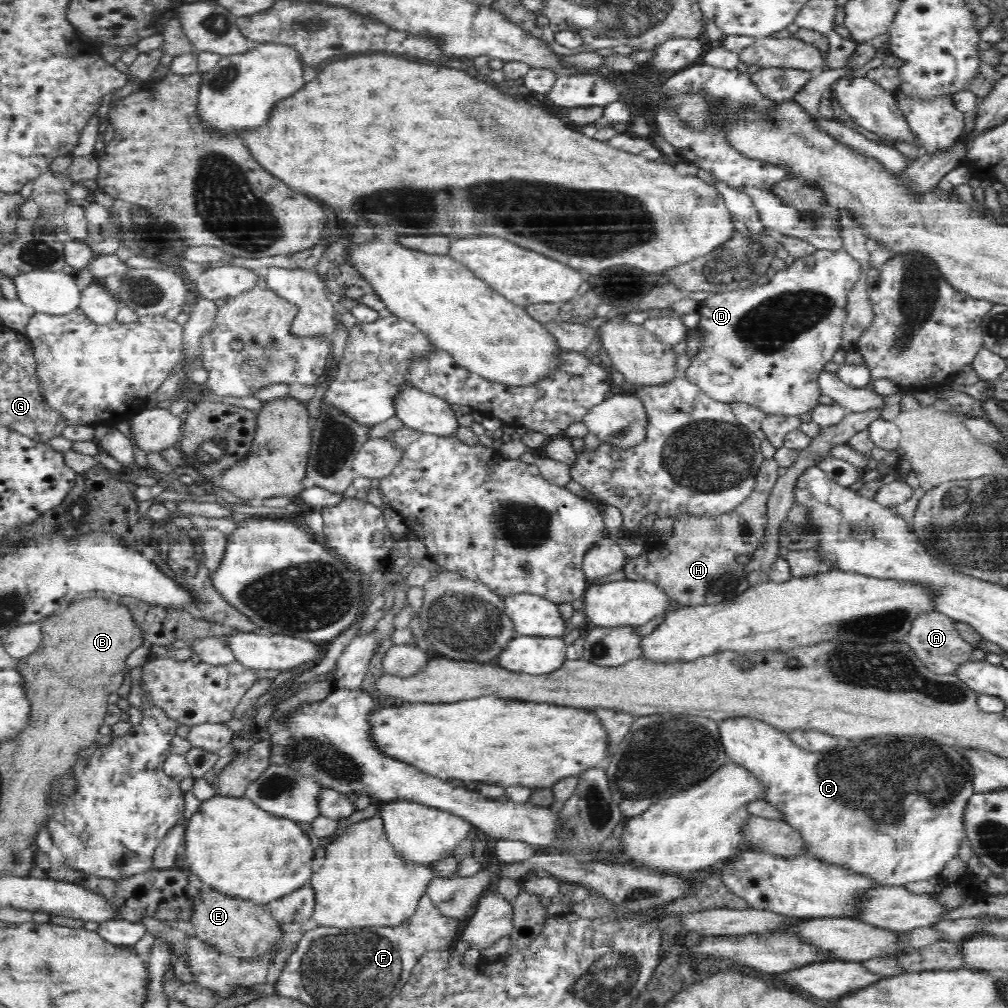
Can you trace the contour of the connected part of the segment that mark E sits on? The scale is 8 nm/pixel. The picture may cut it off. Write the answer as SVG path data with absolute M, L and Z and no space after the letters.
M204 887L200 891L194 890L191 898L190 920L195 928L194 936L207 946L212 946L216 952L237 958L252 958L269 951L273 944L278 943L278 940L282 938L283 932L279 927L280 923L261 903L239 896L228 895L228 893L218 891L214 887Z

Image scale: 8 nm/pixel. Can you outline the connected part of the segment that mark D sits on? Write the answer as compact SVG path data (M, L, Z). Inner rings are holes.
M844 248L840 250L820 250L816 249L814 252L803 256L802 258L795 258L794 262L786 268L780 268L778 272L774 272L774 276L766 282L766 284L756 284L752 286L740 288L737 290L729 290L726 292L718 292L703 302L700 302L699 314L700 323L698 328L701 329L703 346L700 351L694 356L690 366L685 372L685 378L700 387L702 392L705 392L710 398L718 402L745 402L750 406L757 406L771 414L785 414L798 416L801 413L809 412L814 405L818 403L817 399L820 396L820 389L818 386L818 378L823 371L823 366L832 360L832 356L841 348L843 340L843 326L846 320L847 300L849 294L860 284L863 278L863 271L861 265L850 256Z

